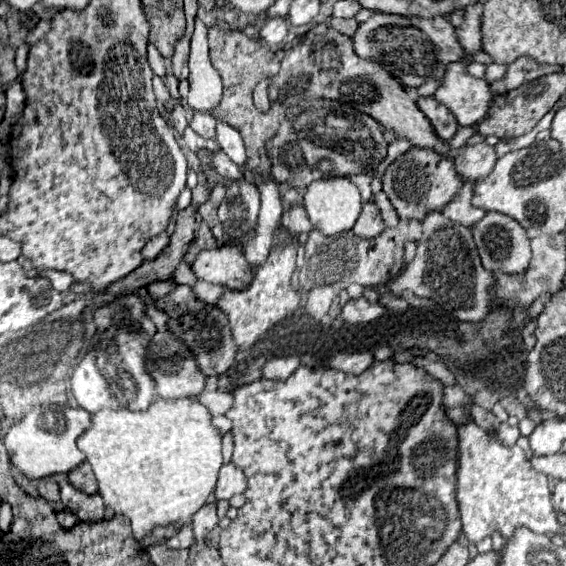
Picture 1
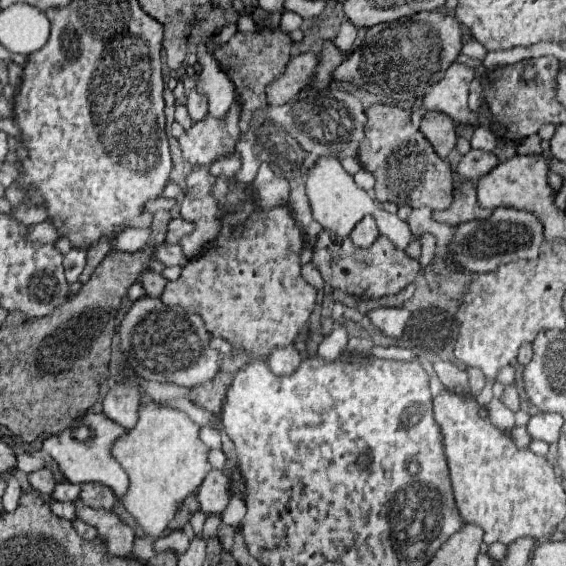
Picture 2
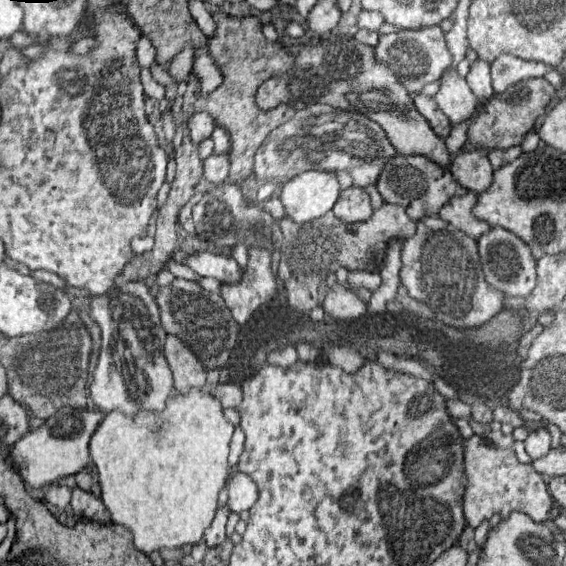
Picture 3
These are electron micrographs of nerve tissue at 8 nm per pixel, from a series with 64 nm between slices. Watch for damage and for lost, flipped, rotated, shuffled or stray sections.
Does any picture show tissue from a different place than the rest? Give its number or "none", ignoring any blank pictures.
none

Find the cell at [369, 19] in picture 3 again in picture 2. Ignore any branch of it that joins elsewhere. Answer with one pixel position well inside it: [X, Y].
[348, 33]

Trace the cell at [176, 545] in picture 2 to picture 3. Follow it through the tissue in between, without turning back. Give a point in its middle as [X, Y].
[197, 554]

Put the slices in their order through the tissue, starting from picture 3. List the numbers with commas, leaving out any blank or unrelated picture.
3, 1, 2

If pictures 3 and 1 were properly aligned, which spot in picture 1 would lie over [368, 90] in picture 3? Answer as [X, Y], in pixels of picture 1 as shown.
[358, 81]

